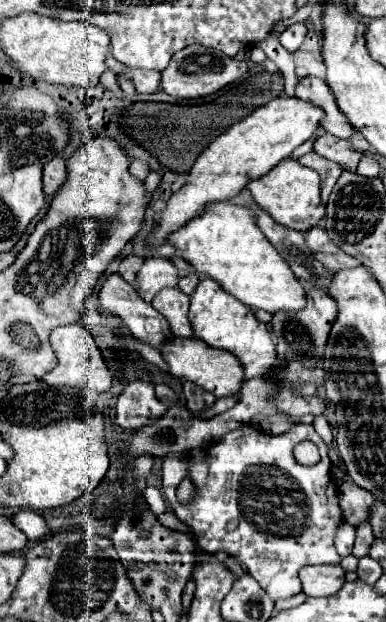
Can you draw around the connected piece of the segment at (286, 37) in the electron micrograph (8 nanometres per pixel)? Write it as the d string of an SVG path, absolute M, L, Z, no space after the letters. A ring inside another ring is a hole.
M295 23L293 26L289 26L289 28L279 36L279 40L281 40L281 44L283 44L285 50L295 52L295 50L302 45L305 36L307 36L307 28L305 28L305 24Z

